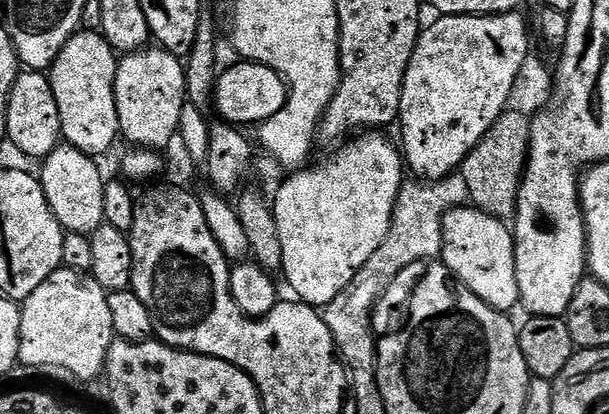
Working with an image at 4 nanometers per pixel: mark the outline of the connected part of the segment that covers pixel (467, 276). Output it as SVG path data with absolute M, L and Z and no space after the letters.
M471 204L457 206L444 215L444 248L442 262L450 268L457 278L474 296L478 296L490 308L501 312L512 312L515 306L521 305L518 276L516 275L516 240L509 223L503 218L490 216L484 210Z

